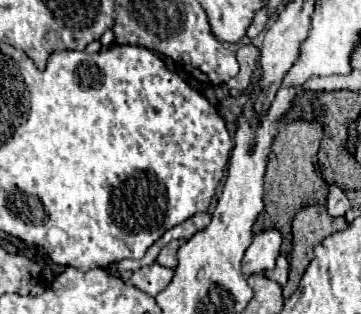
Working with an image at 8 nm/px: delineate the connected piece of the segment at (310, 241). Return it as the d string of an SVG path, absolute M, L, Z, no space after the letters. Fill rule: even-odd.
M325 206L301 208L293 218L293 250L291 250L291 270L289 282L283 286L283 298L289 298L313 258L313 248L327 236L345 230L345 218L331 218Z

